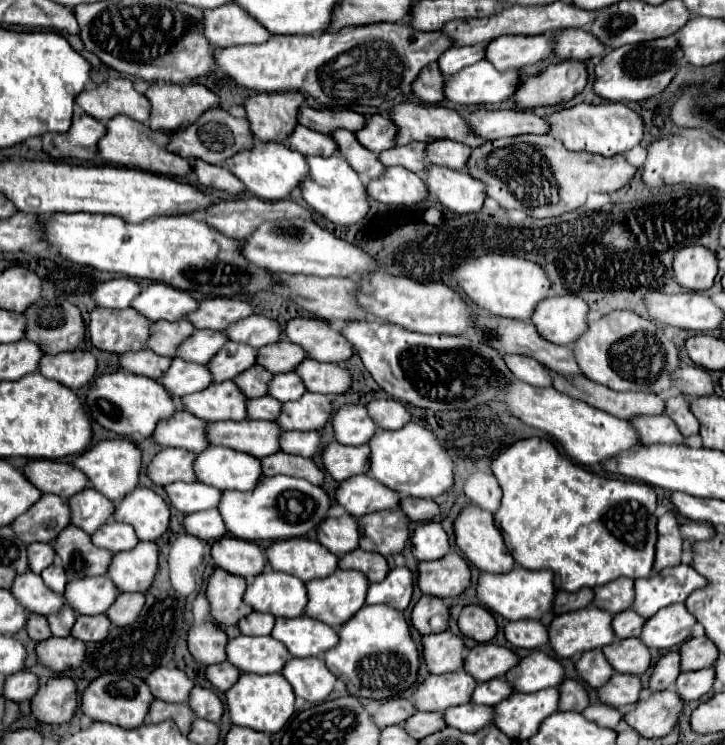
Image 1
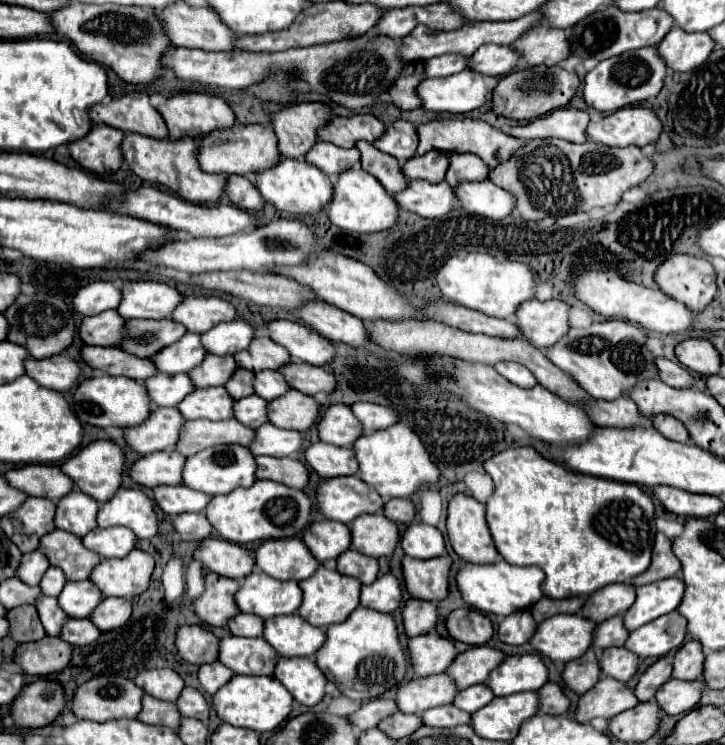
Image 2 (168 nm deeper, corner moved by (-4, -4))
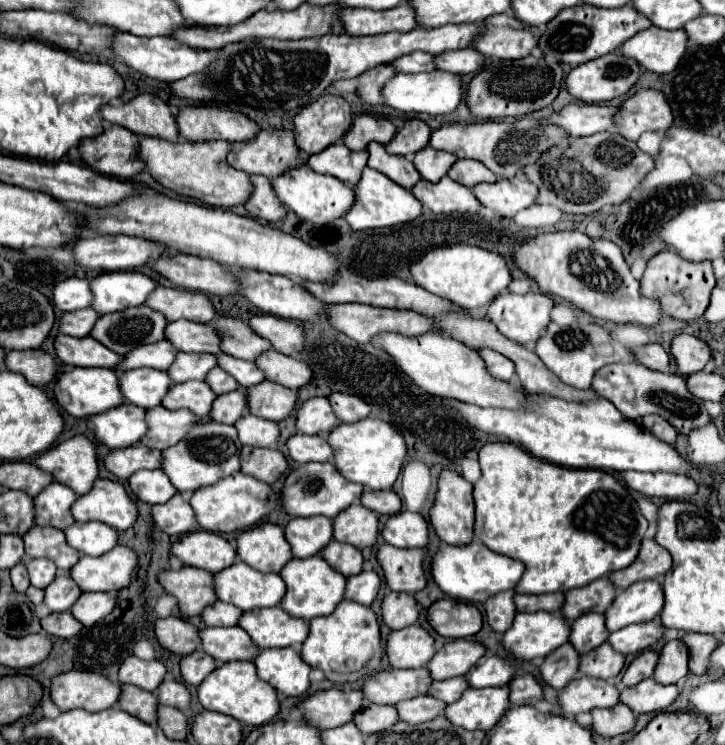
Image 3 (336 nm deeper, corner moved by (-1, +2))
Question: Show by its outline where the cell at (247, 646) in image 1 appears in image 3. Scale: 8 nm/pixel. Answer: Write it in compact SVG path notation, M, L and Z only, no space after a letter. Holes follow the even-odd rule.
M204 628L200 630L202 650L210 654L216 662L230 660L254 660L258 648L252 644L250 636L240 628Z

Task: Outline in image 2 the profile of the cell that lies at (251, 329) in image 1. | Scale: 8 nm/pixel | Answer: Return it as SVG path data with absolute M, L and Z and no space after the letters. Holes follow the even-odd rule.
M231 320L211 328L203 334L203 346L207 346L209 354L235 354L247 350L255 338L255 328L245 320Z

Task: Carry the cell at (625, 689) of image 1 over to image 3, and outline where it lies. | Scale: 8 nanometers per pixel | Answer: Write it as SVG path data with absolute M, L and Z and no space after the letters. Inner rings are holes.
M578 676L570 680L558 694L558 704L568 714L590 712L592 708L612 708L618 704L618 688L606 680Z

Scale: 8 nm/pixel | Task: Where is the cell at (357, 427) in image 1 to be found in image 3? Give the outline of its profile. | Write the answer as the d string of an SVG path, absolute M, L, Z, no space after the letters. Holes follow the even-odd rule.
M308 398L296 412L296 428L302 434L328 434L340 422L326 398Z

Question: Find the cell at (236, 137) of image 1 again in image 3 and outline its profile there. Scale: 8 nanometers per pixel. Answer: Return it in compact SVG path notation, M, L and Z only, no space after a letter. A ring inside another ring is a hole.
M264 130L254 140L234 142L228 164L248 174L276 178L300 166L300 148L290 130Z

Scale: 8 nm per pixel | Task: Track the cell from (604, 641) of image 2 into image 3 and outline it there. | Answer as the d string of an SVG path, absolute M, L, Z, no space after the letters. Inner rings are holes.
M588 612L572 622L570 644L578 654L586 654L606 642L608 630L604 628L604 614Z

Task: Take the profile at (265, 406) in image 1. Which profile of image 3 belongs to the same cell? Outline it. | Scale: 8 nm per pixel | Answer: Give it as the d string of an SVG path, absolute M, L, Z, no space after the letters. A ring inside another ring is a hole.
M238 388L234 392L228 394L220 394L216 396L216 400L212 402L212 410L210 410L210 418L222 424L234 424L240 416L246 414L246 396L244 396L244 388Z

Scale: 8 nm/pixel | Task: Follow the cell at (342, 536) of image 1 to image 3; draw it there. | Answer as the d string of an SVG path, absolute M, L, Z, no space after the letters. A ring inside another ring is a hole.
M326 516L292 518L284 528L284 536L294 558L310 558L332 540L332 520Z

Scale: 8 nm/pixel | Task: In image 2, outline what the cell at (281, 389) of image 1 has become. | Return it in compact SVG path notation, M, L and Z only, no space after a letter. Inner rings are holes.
M263 370L259 374L255 374L255 394L265 398L267 402L287 394L291 390L291 386L287 384L285 376L281 372L275 370Z

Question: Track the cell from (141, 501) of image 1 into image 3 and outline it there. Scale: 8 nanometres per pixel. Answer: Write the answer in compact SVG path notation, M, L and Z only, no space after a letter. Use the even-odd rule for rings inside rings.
M98 478L88 494L76 498L72 516L76 522L98 520L114 530L126 530L136 522L138 508L120 482Z

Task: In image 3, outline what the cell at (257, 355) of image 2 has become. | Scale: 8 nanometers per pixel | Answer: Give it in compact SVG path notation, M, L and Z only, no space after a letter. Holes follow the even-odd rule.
M220 316L216 322L212 320L210 326L220 334L220 350L240 360L256 360L256 356L272 348L268 340L260 338L256 332L252 332L252 328L248 328L246 322L238 318Z

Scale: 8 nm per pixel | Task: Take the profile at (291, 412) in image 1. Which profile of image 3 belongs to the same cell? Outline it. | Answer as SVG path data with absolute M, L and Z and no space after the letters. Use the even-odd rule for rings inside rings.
M260 382L252 388L246 388L248 412L266 420L284 420L296 404L296 392L274 382Z

